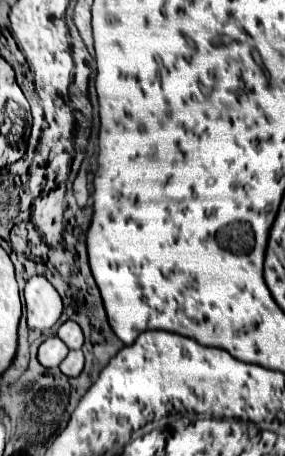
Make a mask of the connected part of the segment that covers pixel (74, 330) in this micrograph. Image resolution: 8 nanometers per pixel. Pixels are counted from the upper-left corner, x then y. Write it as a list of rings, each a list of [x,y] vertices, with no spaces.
[[[65,321],[59,327],[57,335],[63,339],[63,343],[69,349],[81,349],[81,345],[83,345],[83,331],[81,331],[81,327],[75,321]]]

